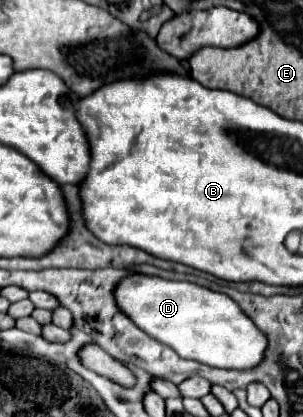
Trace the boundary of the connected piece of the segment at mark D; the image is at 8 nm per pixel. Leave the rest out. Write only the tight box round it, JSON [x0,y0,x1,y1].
[113,274,265,370]

